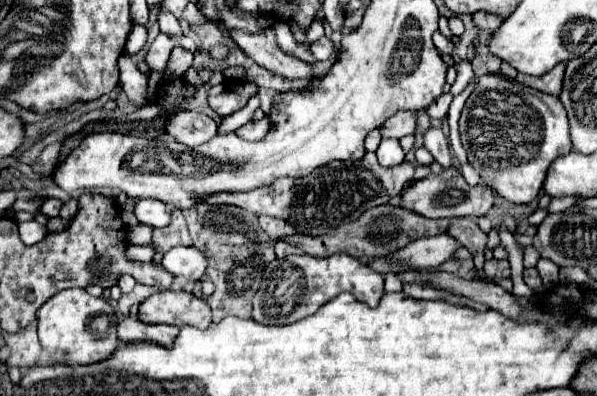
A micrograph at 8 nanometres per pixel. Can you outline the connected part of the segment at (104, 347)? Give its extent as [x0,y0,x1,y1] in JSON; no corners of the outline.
[37,289,119,365]

